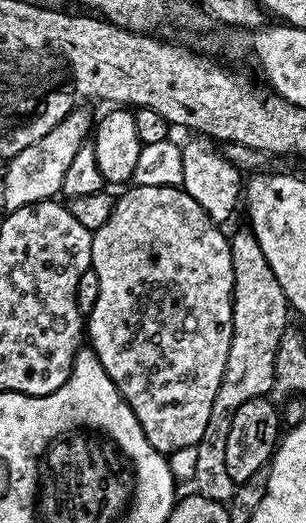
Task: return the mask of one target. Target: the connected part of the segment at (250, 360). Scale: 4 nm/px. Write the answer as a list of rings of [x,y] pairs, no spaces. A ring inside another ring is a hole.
[[[243,229],[236,235],[233,233],[230,238],[234,260],[230,354],[226,356],[226,370],[222,372],[218,396],[214,396],[214,408],[210,408],[206,432],[202,432],[202,440],[196,446],[198,460],[195,461],[192,478],[195,493],[225,504],[232,499],[237,488],[237,483],[232,482],[230,474],[226,472],[226,436],[230,436],[230,420],[234,420],[234,412],[238,412],[246,400],[272,394],[278,340],[282,340],[290,326],[290,307],[282,292],[282,284],[278,284],[274,268],[266,264],[266,256],[262,256],[262,248],[258,248],[258,240],[251,229]]]

